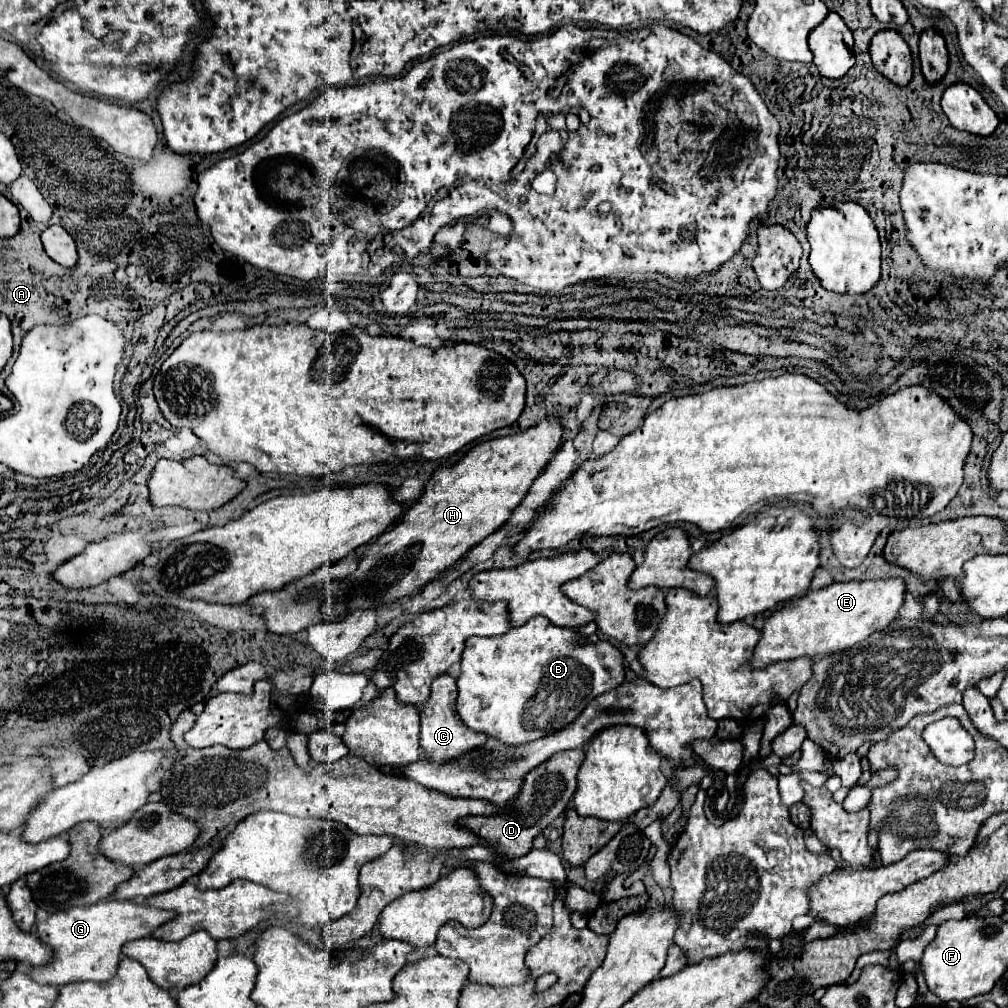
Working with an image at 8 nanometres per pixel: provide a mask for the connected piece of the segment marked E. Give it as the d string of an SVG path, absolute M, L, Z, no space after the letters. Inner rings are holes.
M885 578L885 580L863 580L863 582L833 582L827 588L807 592L805 596L787 602L781 610L773 612L763 628L761 628L761 638L755 646L753 658L751 658L751 668L765 668L773 662L783 662L783 660L795 660L795 658L813 658L813 656L827 656L841 652L867 636L871 636L877 630L885 630L897 616L897 610L903 604L905 596L905 584L901 578Z

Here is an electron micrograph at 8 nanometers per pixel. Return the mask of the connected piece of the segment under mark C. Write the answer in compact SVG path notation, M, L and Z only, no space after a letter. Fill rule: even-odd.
M449 674L437 676L437 680L433 680L433 686L431 686L431 698L421 708L421 714L419 714L419 720L421 720L421 750L423 750L423 758L427 758L429 762L445 764L449 760L461 758L469 750L481 748L487 742L485 734L475 734L473 730L469 730L461 722L461 718L457 718L455 698L457 698L455 680Z

